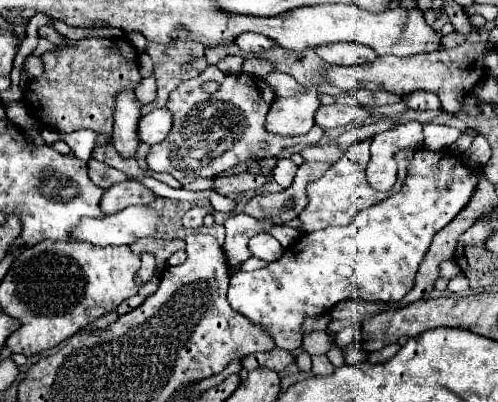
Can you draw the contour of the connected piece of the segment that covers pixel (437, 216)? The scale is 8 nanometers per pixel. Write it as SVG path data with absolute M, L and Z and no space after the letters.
M431 165L425 167L411 167L409 177L403 183L403 189L395 195L389 195L385 201L369 207L367 211L357 213L353 223L345 227L325 227L321 231L313 231L309 235L303 235L297 243L287 247L285 255L275 261L265 265L259 271L243 273L235 271L231 275L227 299L229 305L245 315L251 323L261 325L271 339L275 341L277 347L281 349L297 349L301 345L301 325L303 319L309 315L323 315L333 309L333 305L347 301L347 299L361 299L361 301L371 301L371 303L395 303L401 301L415 285L415 275L419 269L419 263L425 255L425 251L431 245L433 235L443 229L453 217L467 205L469 197L475 191L481 171L467 171L467 177L457 181L457 179L425 179L431 173Z

